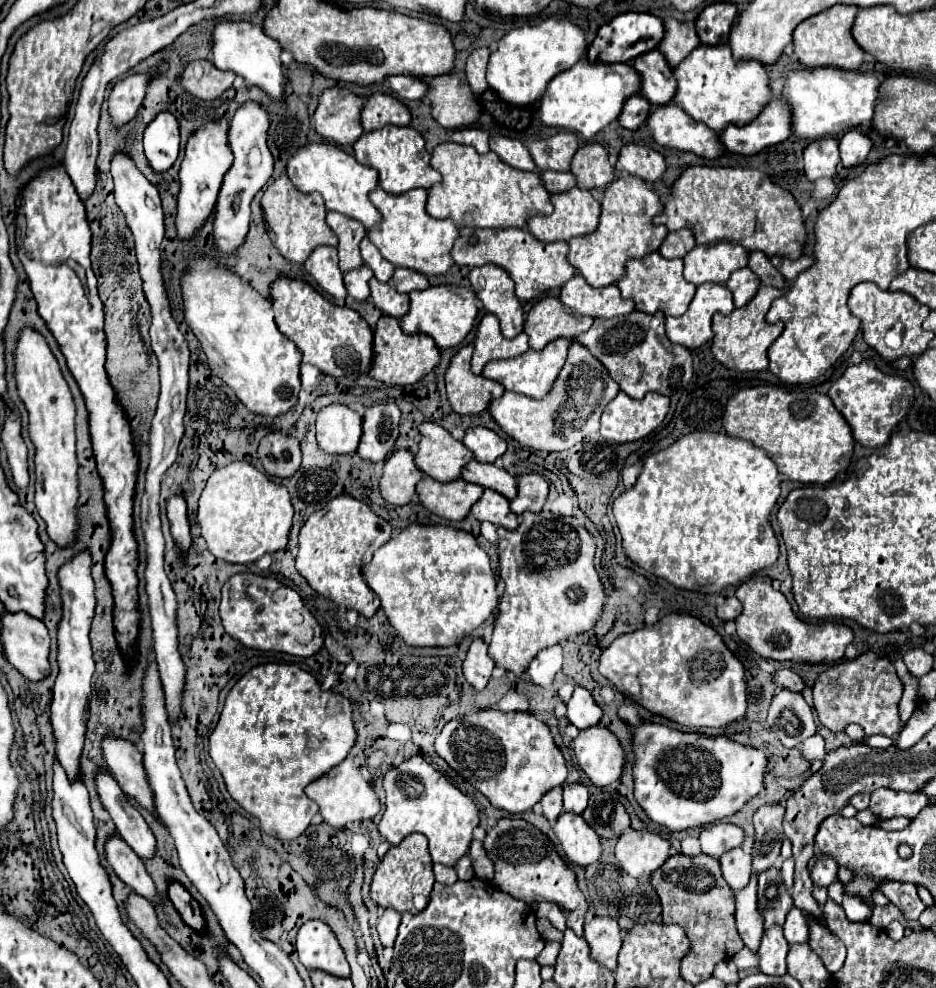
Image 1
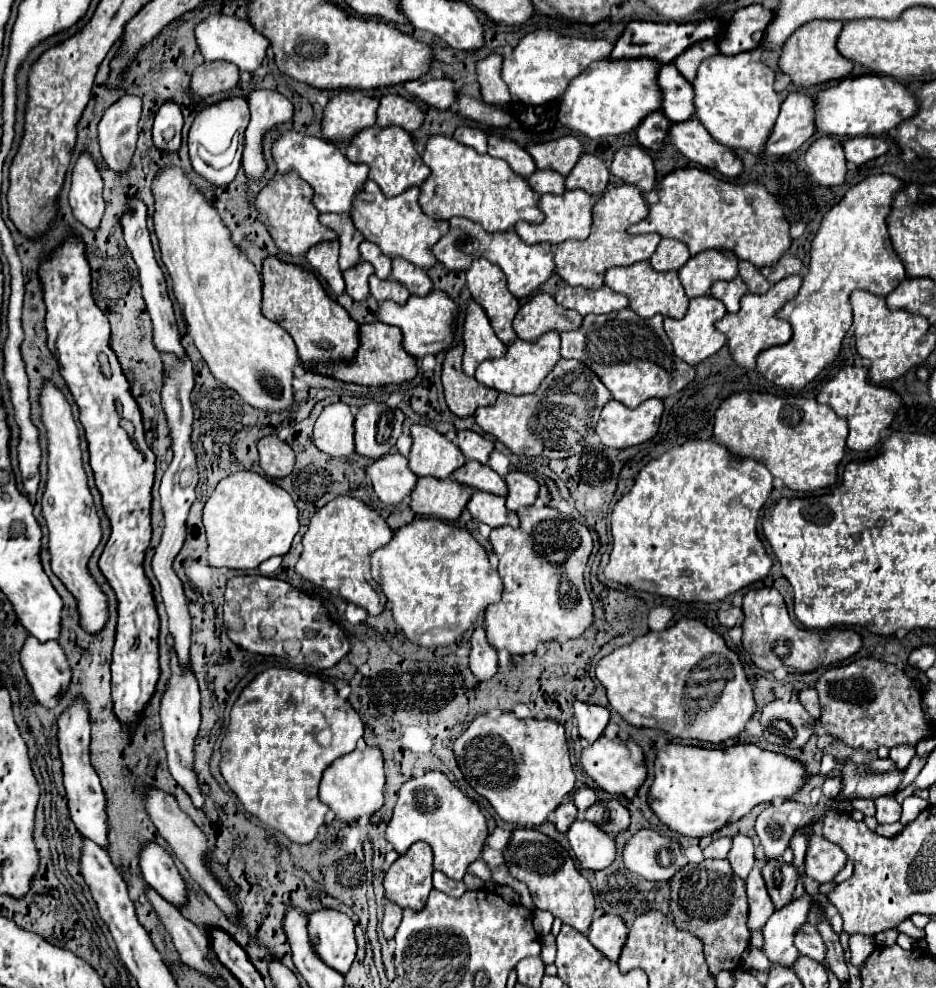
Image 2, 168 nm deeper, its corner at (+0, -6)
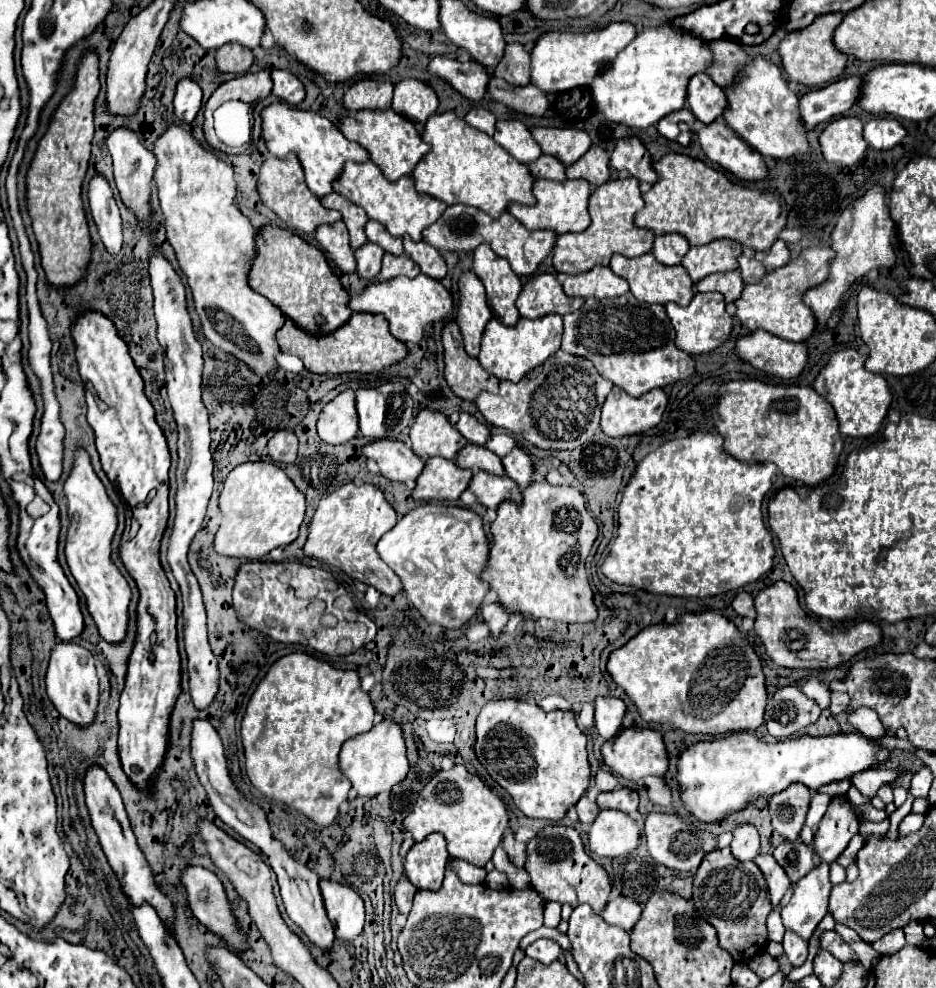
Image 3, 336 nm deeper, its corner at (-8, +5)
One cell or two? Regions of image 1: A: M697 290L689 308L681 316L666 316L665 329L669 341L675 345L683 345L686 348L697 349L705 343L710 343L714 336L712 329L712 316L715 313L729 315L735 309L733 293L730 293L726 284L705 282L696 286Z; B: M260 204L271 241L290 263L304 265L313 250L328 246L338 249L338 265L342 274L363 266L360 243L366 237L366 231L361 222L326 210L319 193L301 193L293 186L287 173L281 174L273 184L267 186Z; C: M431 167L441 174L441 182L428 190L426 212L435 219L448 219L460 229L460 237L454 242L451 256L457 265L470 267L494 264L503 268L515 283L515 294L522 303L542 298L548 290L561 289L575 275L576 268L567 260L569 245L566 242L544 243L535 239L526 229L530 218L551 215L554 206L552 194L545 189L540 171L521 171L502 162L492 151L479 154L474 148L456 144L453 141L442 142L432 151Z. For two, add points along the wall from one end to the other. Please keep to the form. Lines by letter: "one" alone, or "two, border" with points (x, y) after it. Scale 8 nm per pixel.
A: one
B: two, border (328, 211), (325, 215), (325, 220), (337, 238), (338, 248)
C: two, border (460, 229), (466, 226), (518, 227), (525, 229)

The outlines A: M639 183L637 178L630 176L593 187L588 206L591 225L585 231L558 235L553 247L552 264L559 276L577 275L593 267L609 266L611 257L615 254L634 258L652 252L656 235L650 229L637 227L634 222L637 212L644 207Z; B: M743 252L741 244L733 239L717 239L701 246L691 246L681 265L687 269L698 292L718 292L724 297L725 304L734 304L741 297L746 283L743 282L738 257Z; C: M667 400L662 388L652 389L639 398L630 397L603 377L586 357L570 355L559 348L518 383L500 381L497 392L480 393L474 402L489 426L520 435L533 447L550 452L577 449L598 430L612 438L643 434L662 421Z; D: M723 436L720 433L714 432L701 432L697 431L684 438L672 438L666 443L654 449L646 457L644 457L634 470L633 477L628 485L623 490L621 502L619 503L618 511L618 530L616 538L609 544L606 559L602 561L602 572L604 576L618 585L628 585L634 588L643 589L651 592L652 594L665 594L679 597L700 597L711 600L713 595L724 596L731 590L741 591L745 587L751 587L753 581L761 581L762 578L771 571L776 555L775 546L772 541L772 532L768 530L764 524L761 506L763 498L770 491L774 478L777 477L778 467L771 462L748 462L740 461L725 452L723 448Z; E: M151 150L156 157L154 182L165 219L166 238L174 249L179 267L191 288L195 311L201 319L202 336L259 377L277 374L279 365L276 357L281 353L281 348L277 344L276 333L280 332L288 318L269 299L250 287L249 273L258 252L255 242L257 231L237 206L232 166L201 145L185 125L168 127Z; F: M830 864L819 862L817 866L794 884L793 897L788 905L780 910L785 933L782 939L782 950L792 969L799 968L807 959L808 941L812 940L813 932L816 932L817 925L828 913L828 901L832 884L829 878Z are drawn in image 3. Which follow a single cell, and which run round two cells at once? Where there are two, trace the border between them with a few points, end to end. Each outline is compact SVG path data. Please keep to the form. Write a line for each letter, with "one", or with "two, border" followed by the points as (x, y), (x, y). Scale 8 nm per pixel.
A: one
B: two, border (737, 268), (708, 274), (695, 285)
C: two, border (613, 385), (600, 407), (600, 429)
D: one
E: one
F: two, border (785, 930), (788, 929), (794, 932), (807, 942)

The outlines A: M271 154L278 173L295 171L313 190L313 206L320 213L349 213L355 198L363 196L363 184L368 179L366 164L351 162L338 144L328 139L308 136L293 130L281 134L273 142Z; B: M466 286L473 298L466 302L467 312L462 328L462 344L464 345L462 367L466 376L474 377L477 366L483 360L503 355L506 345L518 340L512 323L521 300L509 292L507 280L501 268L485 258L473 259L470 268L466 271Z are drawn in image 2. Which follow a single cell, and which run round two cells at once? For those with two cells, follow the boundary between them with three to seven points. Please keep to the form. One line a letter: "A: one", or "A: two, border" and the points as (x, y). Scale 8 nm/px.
A: one
B: two, border (471, 299), (474, 299), (480, 305), (494, 333), (506, 344)

